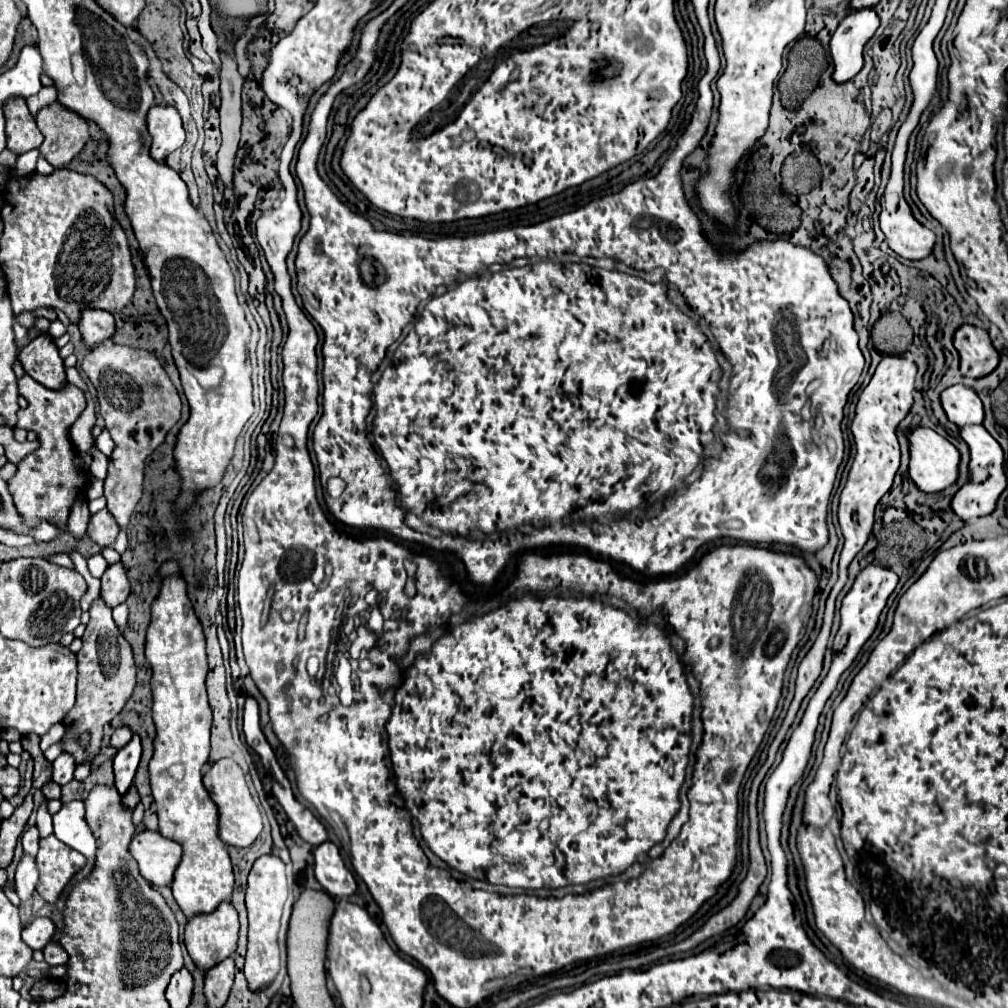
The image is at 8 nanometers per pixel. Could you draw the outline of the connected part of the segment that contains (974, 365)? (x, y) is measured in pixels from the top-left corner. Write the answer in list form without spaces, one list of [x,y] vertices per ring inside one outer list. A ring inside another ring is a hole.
[[[961,325],[953,337],[953,345],[961,357],[961,373],[965,377],[985,377],[999,365],[991,337],[985,329],[975,325]]]

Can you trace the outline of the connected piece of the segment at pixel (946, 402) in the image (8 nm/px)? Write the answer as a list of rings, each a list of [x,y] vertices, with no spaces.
[[[963,383],[945,389],[941,393],[941,403],[943,403],[943,409],[945,409],[949,421],[953,421],[959,427],[979,425],[985,419],[981,397],[977,395],[975,389],[967,387]]]

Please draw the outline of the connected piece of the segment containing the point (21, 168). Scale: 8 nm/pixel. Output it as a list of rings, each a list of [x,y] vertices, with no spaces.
[[[33,149],[33,151],[29,151],[29,153],[19,155],[19,159],[17,159],[15,167],[13,167],[13,175],[17,175],[17,177],[29,175],[29,173],[35,169],[37,157],[39,157],[39,149]]]

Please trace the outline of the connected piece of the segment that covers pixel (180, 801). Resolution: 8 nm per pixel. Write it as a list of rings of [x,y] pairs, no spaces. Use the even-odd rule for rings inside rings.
[[[167,561],[161,567],[161,589],[151,605],[151,623],[145,639],[145,657],[153,669],[151,697],[153,697],[153,723],[157,727],[157,737],[153,743],[153,759],[149,761],[151,791],[159,813],[159,833],[165,835],[167,839],[177,841],[183,847],[183,857],[175,871],[171,889],[179,909],[189,919],[197,913],[209,913],[217,909],[221,901],[229,899],[235,879],[229,853],[225,849],[225,843],[219,839],[219,809],[203,785],[203,765],[209,759],[211,721],[213,721],[205,689],[205,677],[207,677],[205,635],[197,619],[197,613],[187,597],[187,583],[183,577],[177,577],[175,561]]]

